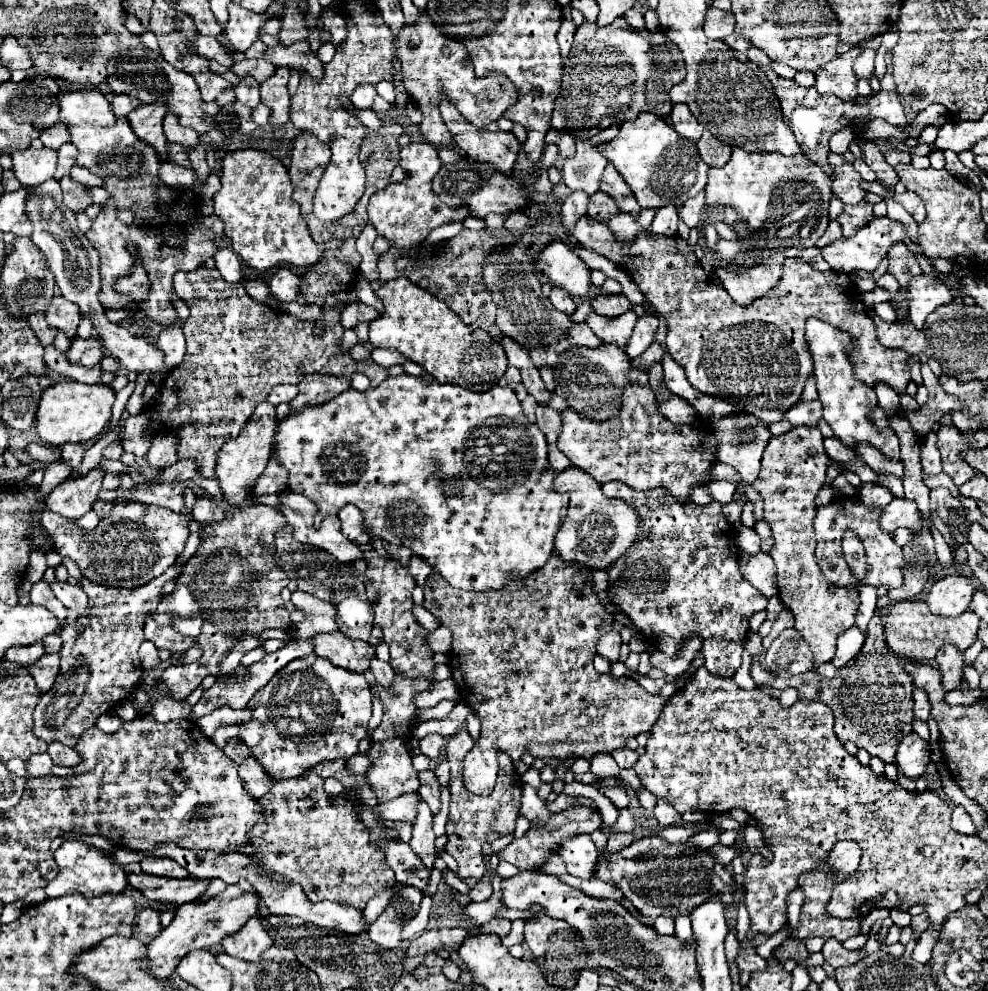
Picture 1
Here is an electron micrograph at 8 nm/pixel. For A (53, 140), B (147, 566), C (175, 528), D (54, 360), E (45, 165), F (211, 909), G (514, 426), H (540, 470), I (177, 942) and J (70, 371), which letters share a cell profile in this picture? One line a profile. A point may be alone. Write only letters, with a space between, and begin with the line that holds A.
A
B C
D J
E
F I
G H

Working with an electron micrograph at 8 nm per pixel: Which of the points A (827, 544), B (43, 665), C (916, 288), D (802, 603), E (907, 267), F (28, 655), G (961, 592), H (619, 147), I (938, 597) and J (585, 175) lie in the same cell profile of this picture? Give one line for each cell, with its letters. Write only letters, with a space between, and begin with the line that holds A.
A
B
C
D
E
F
G I
H
J

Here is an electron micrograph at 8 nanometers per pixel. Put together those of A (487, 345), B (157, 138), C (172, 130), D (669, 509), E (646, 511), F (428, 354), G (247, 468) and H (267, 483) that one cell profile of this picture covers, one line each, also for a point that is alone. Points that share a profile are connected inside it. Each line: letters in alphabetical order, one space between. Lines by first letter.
A F
B
C
D E
G
H

